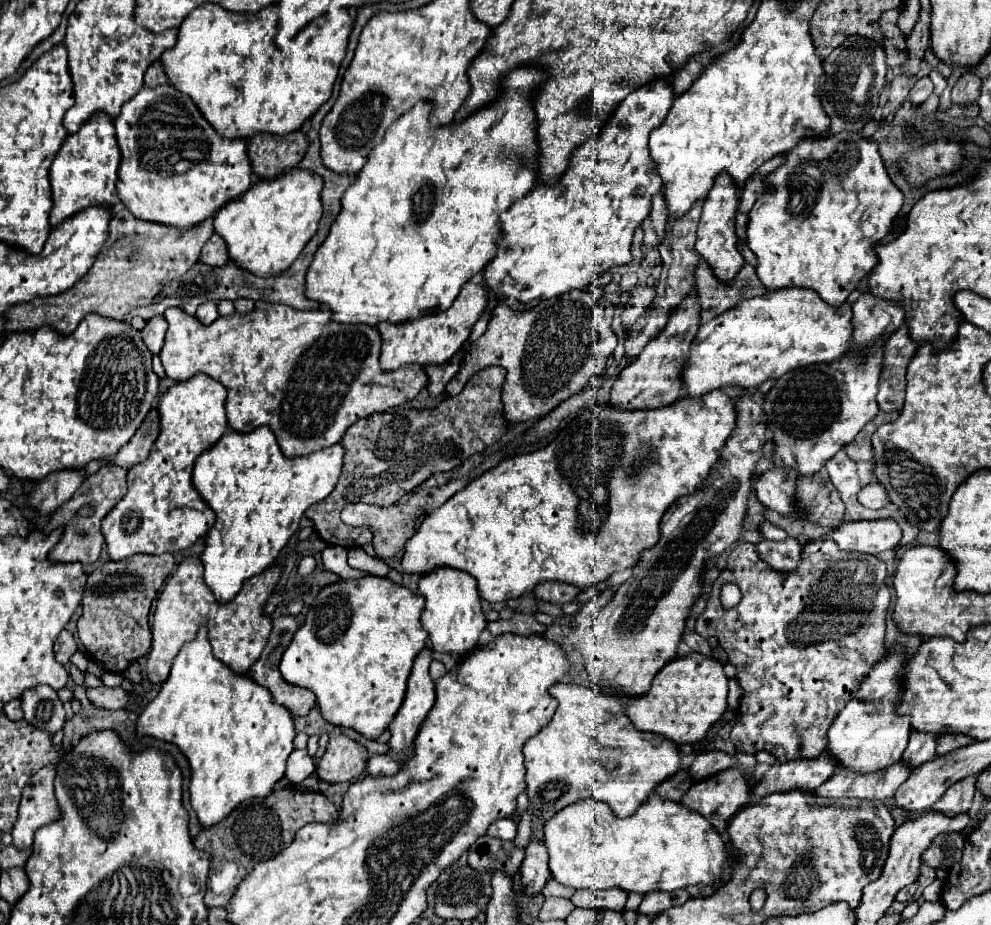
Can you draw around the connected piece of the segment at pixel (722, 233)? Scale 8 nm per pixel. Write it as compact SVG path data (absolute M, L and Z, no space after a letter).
M719 173L719 177L715 177L715 185L711 187L711 193L707 195L707 201L703 205L703 215L701 215L695 247L721 281L731 281L735 277L735 273L745 265L745 261L737 249L737 235L735 235L737 207L739 207L739 189L735 189L735 183L727 177L727 173Z

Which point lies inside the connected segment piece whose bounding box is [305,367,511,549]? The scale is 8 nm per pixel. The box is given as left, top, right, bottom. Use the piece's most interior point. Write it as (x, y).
(387, 455)

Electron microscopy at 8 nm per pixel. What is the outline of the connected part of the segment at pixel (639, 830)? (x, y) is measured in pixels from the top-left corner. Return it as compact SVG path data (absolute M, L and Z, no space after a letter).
M651 795L631 817L619 819L611 813L607 803L581 799L575 805L569 805L555 813L555 817L545 823L545 845L549 849L549 871L561 883L575 889L611 889L619 887L625 891L649 893L649 891L677 891L687 885L705 885L711 887L721 873L723 867L731 861L727 853L727 845L719 833L715 833L713 825L693 813L683 809L683 805L663 799L659 795Z

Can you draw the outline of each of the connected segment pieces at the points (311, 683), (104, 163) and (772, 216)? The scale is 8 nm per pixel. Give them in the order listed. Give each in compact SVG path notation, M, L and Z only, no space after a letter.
M365 575L359 579L337 579L337 583L325 585L317 593L303 625L295 631L287 651L283 653L279 671L287 683L307 687L315 693L317 707L329 723L353 727L365 737L377 739L399 711L405 699L407 677L413 661L427 647L429 635L419 621L423 607L423 595L397 585L389 577Z
M107 113L93 115L87 123L81 125L81 129L69 137L65 137L65 143L61 145L51 169L51 193L53 193L53 211L51 211L51 225L61 223L65 217L71 217L85 207L91 205L117 205L117 167L121 161L117 137L115 137L115 125L113 119L107 117Z
M847 131L837 133L837 135L829 135L829 137L807 135L807 137L803 137L803 141L799 141L799 145L795 145L795 149L787 151L785 161L775 171L771 171L767 175L767 187L769 189L761 193L759 201L755 201L755 205L749 213L749 227L747 227L747 245L757 255L759 279L763 281L763 285L767 289L783 289L783 287L815 289L821 295L821 299L827 301L829 305L841 305L849 297L849 293L859 285L859 281L877 265L877 255L873 251L873 245L889 233L895 215L903 207L903 193L893 185L893 181L887 175L885 163L879 153L879 143L873 139L865 139L861 133L847 133Z

